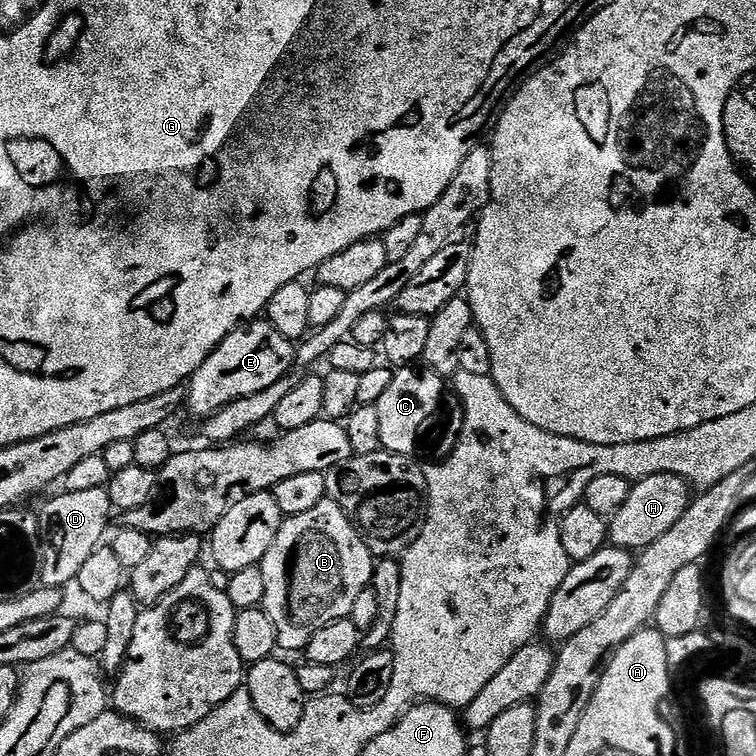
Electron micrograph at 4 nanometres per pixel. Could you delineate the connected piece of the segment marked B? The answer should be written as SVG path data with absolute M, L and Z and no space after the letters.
M325 498L314 506L314 510L306 510L306 514L290 516L281 524L270 550L266 550L259 565L262 578L266 581L263 609L274 621L274 630L278 630L278 645L288 652L307 649L310 638L322 630L322 626L330 626L330 622L349 619L354 610L354 602L358 594L366 590L372 582L374 557L368 549L368 542L360 534L360 529L352 523L352 519L333 500Z

